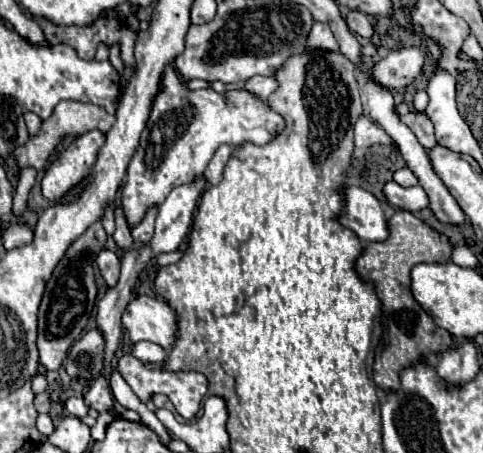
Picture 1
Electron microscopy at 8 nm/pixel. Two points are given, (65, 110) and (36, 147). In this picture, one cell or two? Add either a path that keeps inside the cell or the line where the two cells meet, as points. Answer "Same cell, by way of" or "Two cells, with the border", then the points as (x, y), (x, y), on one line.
Same cell, by way of (56, 131)

